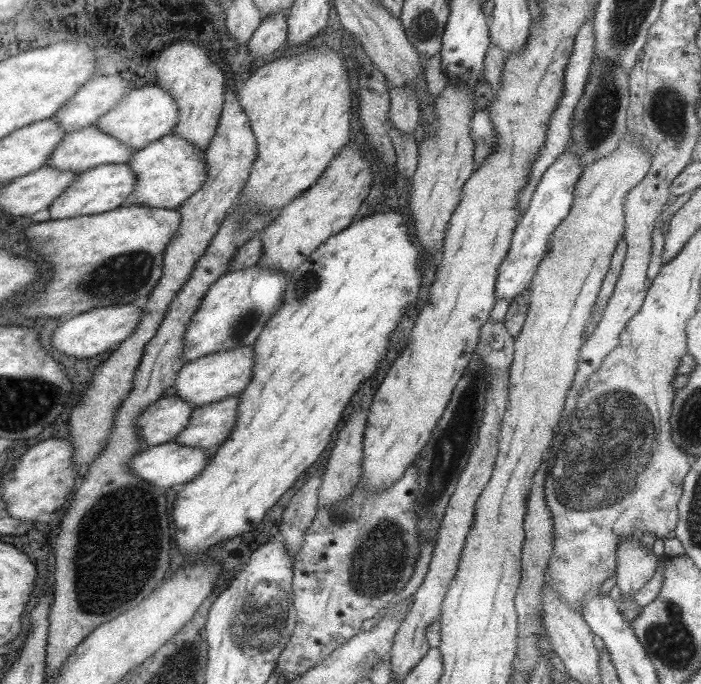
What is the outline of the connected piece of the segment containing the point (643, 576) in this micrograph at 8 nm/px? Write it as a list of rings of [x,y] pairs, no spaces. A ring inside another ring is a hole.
[[[621,540],[616,552],[614,576],[620,596],[623,596],[617,608],[626,621],[633,620],[639,614],[631,596],[653,578],[656,570],[653,552],[647,551],[639,540]]]

